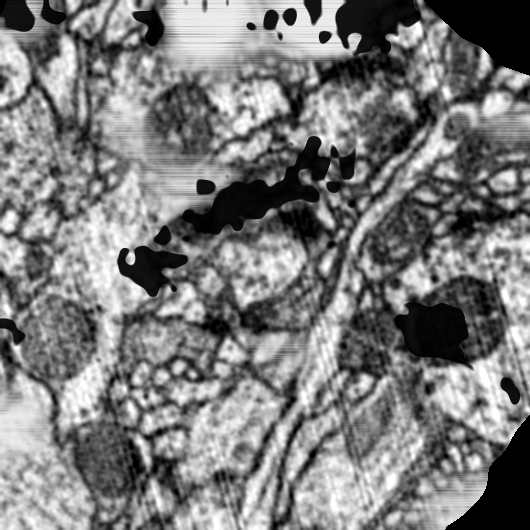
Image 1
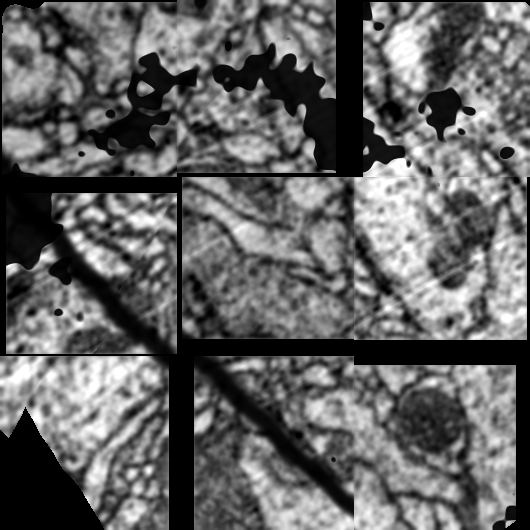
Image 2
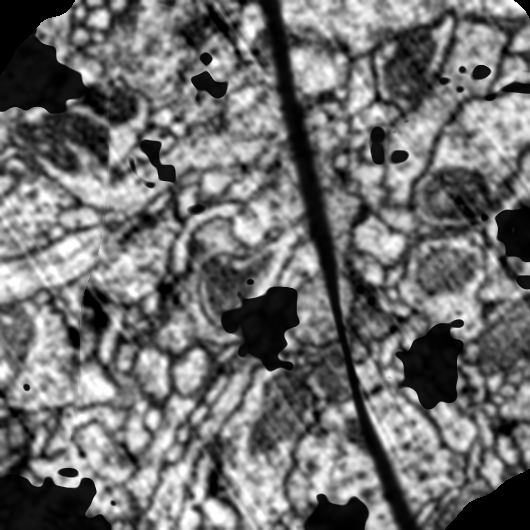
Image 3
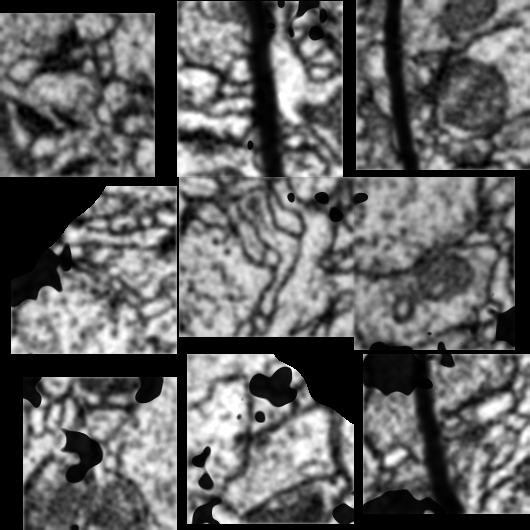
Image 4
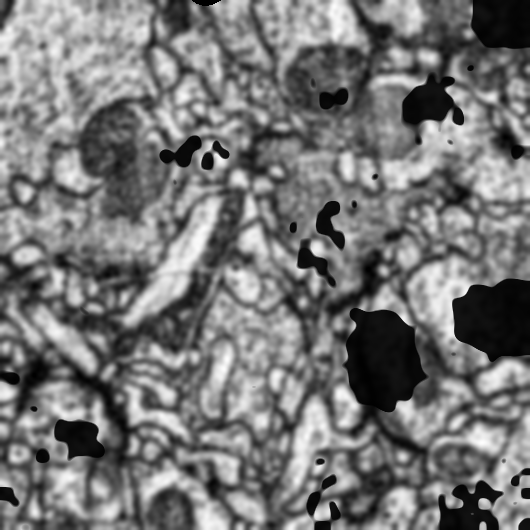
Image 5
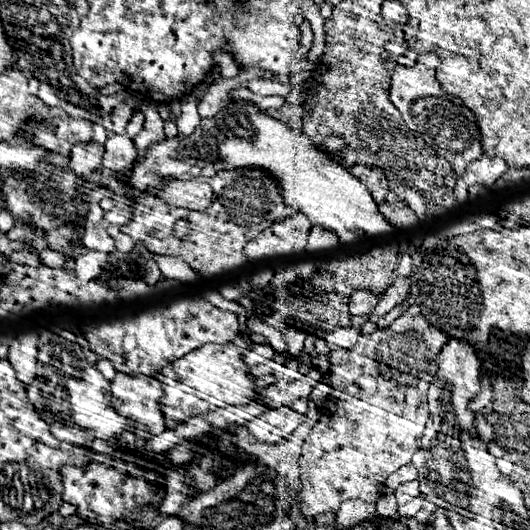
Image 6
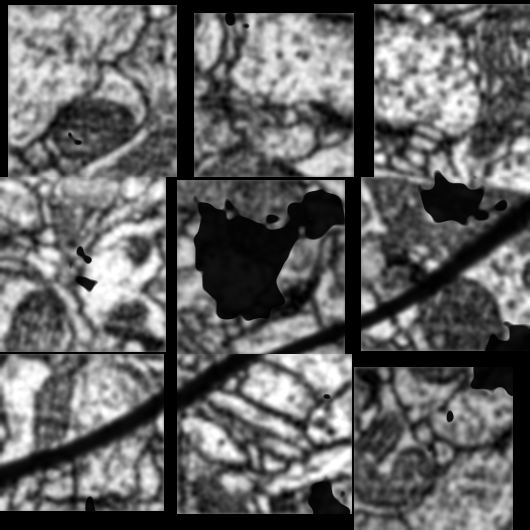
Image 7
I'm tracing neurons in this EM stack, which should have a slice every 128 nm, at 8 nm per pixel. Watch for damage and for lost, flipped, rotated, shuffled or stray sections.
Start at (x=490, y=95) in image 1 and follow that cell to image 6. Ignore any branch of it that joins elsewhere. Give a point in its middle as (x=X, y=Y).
(x=76, y=401)

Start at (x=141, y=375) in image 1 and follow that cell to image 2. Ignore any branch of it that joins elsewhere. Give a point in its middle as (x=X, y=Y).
(x=389, y=307)

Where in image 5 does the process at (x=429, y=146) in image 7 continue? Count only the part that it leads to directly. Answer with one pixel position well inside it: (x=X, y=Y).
(x=151, y=449)

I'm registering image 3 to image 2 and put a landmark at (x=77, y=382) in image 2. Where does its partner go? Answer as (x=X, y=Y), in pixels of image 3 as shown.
(x=400, y=467)

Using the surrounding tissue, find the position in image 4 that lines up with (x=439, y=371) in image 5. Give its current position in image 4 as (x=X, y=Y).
(x=404, y=277)

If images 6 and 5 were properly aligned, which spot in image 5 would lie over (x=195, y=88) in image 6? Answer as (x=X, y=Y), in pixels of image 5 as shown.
(x=111, y=383)

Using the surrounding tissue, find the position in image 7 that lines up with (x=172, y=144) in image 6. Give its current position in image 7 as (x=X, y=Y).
(x=380, y=171)

